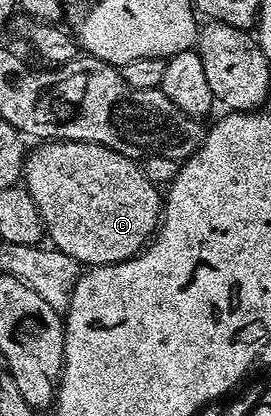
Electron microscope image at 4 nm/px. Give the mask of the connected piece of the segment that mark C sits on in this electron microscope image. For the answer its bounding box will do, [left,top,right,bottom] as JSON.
[22,140,162,267]

